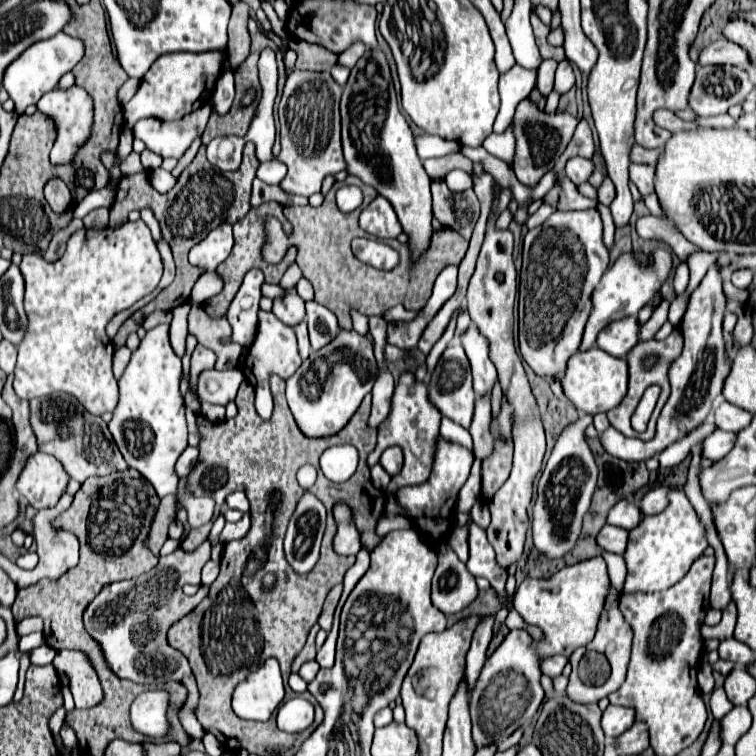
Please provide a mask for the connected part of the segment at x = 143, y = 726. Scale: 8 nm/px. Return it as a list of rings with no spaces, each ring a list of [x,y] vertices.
[[[154,689],[140,693],[130,709],[132,727],[150,739],[166,737],[172,729],[168,721],[168,707],[170,707],[168,691]]]

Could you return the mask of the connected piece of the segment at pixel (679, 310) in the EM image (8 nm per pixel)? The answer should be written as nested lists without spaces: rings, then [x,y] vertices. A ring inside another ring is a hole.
[[[676,297],[674,301],[672,301],[672,305],[670,305],[670,315],[668,315],[668,321],[676,327],[676,325],[680,325],[680,321],[682,321],[682,317],[684,317],[684,311],[686,311],[686,299],[688,297]]]

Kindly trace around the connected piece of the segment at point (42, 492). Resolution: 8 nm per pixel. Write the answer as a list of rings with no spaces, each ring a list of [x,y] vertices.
[[[36,453],[26,461],[24,471],[20,473],[16,489],[30,501],[36,509],[54,507],[62,493],[68,487],[68,473],[56,457],[48,453]]]

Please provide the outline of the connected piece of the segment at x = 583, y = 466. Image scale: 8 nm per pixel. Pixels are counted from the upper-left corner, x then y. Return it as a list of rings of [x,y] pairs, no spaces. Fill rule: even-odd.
[[[580,415],[574,423],[562,429],[538,479],[536,503],[532,509],[532,539],[536,549],[546,559],[562,559],[576,547],[576,541],[580,539],[580,523],[592,505],[598,465],[592,449],[586,443],[586,427],[590,423],[590,415]]]

